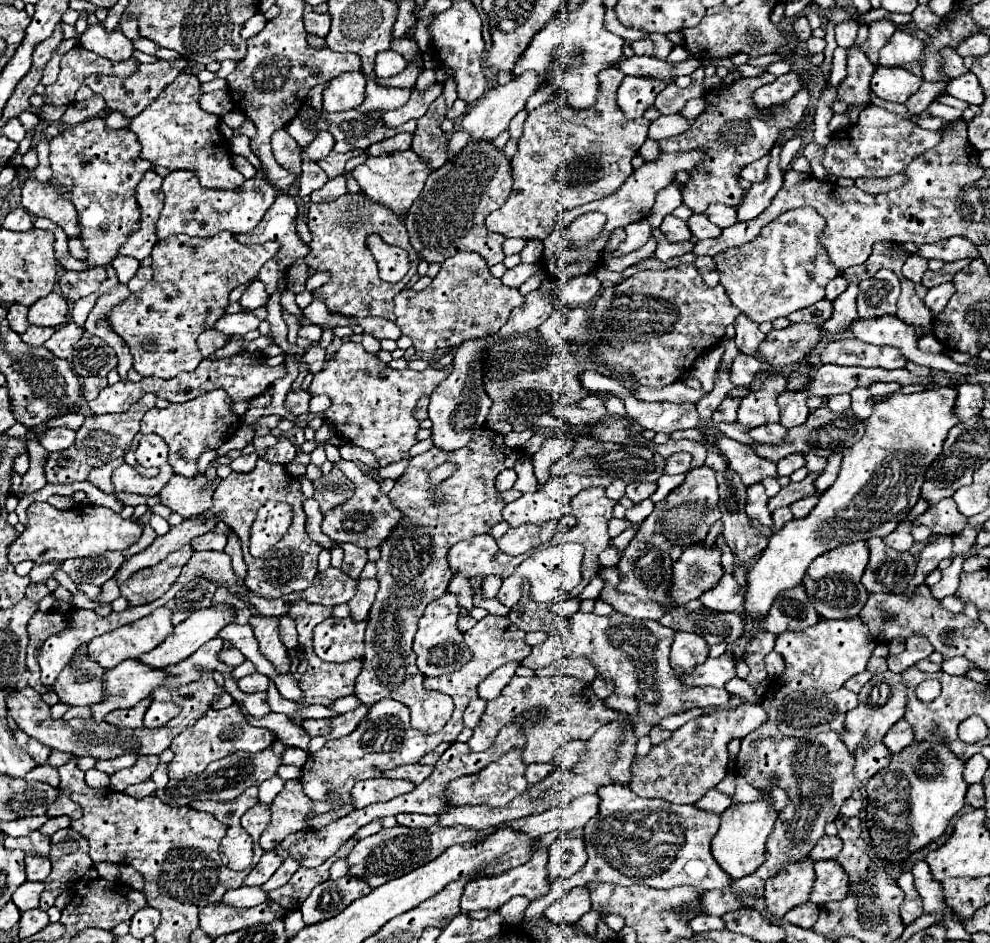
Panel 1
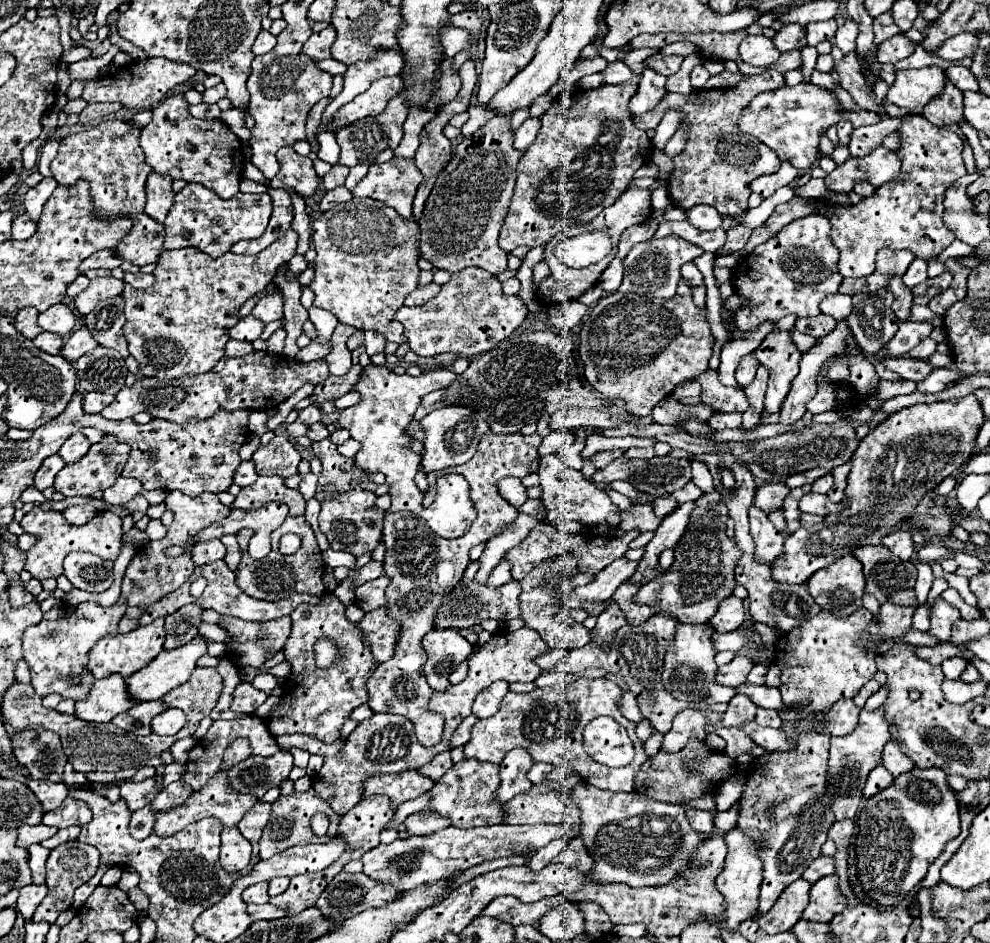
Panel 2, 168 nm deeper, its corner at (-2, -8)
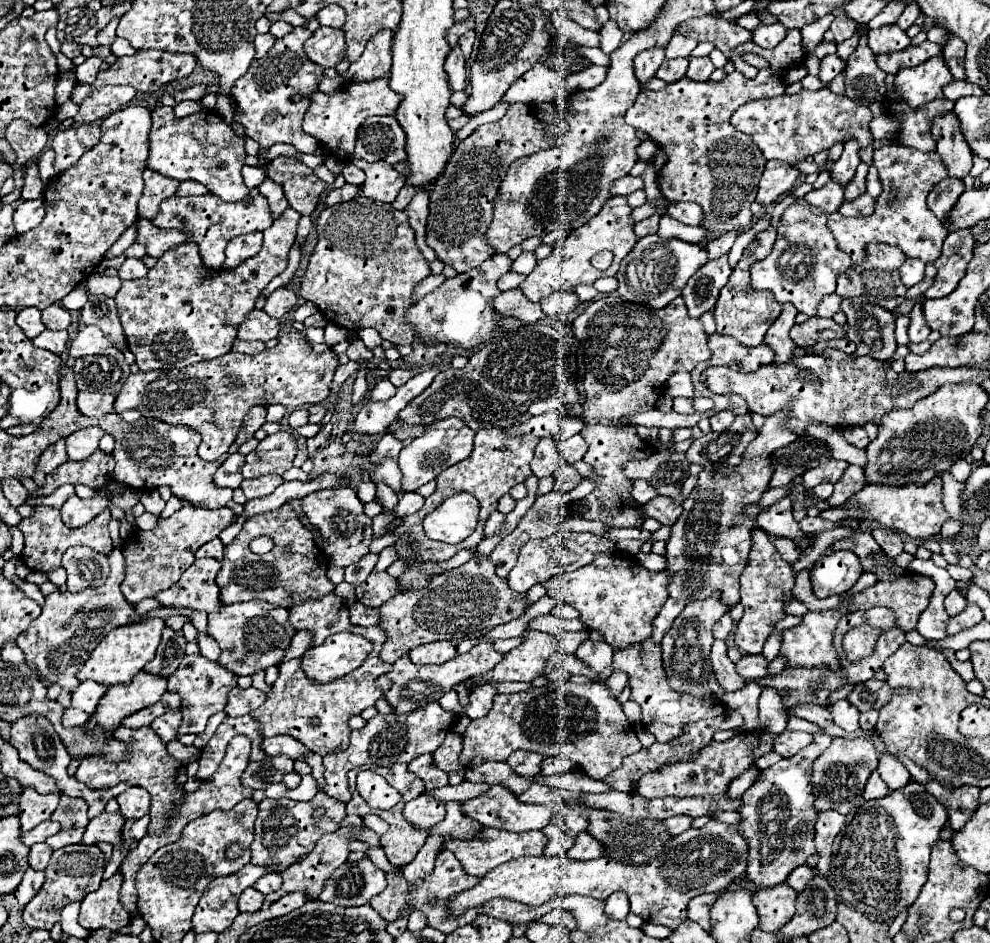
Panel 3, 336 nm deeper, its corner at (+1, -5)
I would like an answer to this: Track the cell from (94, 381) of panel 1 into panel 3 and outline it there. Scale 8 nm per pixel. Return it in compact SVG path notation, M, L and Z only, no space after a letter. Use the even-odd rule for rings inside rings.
M80 392L78 394L78 410L88 418L102 418L104 414L114 412L116 394L102 392Z

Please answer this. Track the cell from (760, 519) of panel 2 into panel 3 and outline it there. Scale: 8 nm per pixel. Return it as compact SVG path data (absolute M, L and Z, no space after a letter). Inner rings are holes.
M754 532L754 544L750 552L750 564L740 576L740 590L742 590L742 606L744 616L736 626L736 646L746 654L760 654L764 648L766 638L772 634L778 620L782 620L786 602L792 600L792 588L794 588L794 572L792 566L786 564L778 550L774 548L770 536L766 532Z

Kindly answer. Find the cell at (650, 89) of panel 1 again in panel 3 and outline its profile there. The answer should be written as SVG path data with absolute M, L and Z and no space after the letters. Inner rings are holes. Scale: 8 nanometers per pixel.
M648 48L648 50L640 52L634 58L634 72L636 72L636 78L640 80L640 84L654 78L654 74L662 62L664 62L664 48Z

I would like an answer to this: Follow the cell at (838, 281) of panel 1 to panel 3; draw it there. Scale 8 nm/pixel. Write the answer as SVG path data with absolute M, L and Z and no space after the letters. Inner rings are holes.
M836 294L826 296L826 298L822 300L822 304L818 306L818 316L820 316L820 318L832 318L832 316L840 310L840 302L842 302L842 298L836 296Z

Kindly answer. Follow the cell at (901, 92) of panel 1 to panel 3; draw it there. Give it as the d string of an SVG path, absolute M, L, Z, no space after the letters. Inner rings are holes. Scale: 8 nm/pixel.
M934 56L922 62L916 68L904 68L896 74L894 86L904 96L906 104L912 108L920 108L922 104L944 98L942 88L952 82L952 74L946 68L946 62L940 56Z

